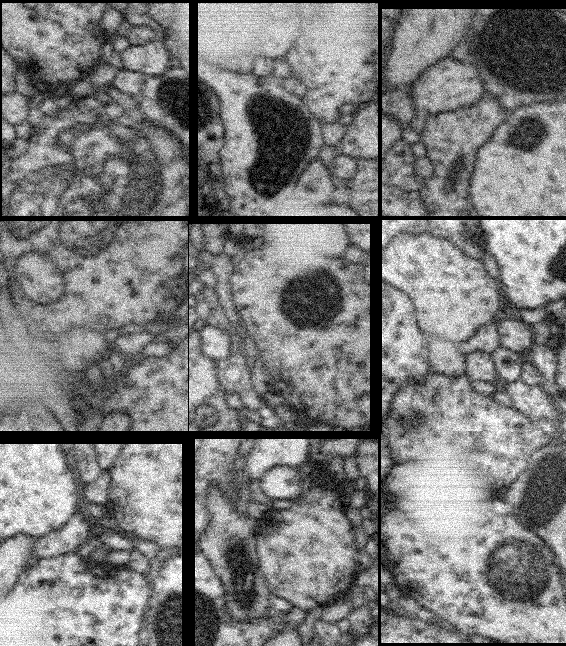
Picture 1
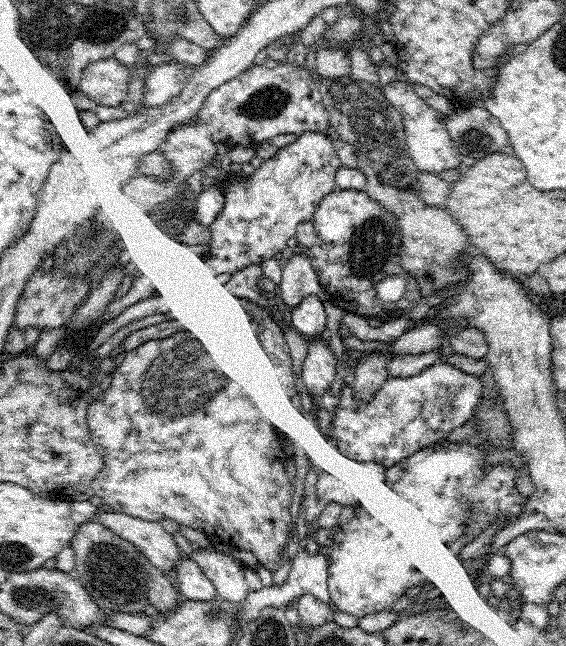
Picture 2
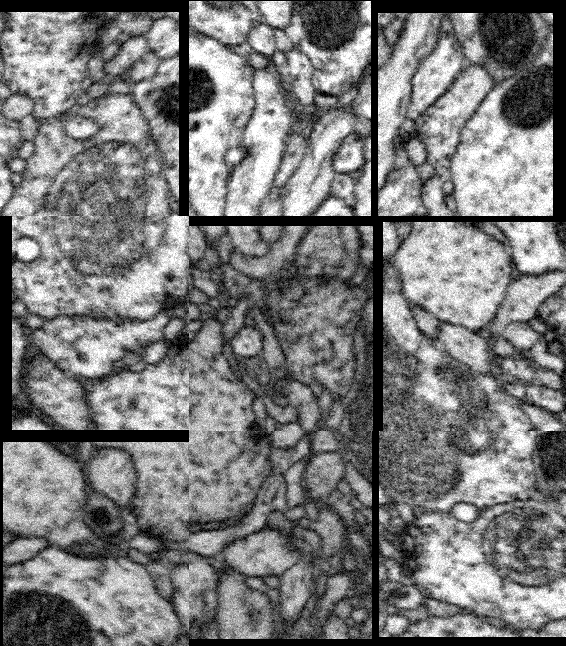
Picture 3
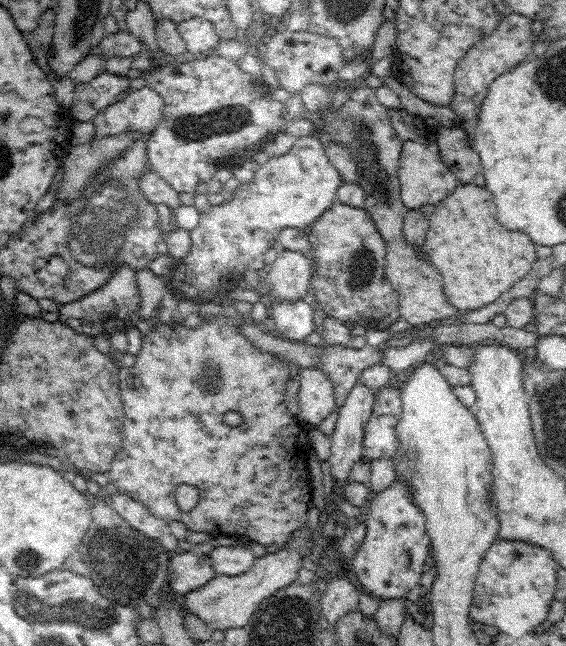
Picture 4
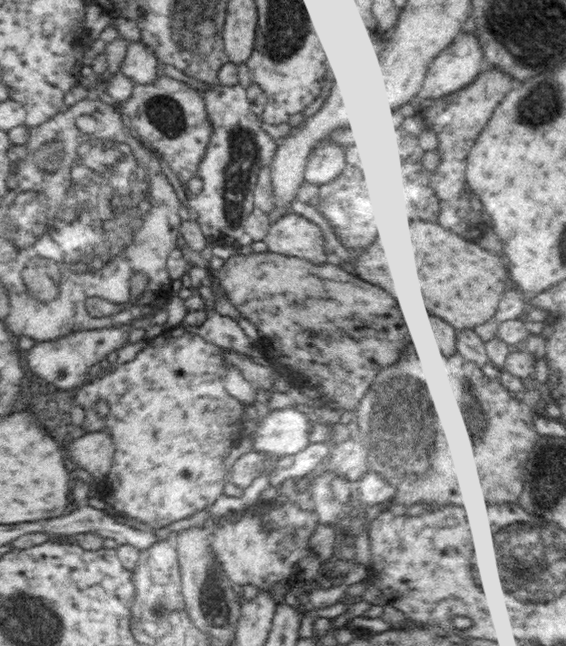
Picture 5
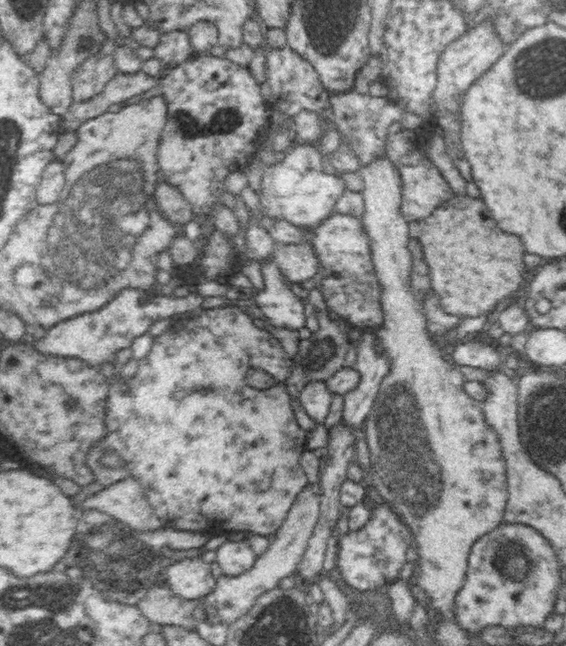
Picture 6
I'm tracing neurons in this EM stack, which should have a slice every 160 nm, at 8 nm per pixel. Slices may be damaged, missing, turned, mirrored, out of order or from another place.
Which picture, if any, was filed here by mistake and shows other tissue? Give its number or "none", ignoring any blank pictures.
none

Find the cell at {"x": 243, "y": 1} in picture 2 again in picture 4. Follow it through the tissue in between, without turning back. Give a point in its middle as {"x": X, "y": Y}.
{"x": 200, "y": 34}

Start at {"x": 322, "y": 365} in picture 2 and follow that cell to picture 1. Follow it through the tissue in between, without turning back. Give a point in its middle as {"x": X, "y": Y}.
{"x": 287, "y": 447}

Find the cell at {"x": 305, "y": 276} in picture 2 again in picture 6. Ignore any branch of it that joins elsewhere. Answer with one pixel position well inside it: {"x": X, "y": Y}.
{"x": 297, "y": 262}

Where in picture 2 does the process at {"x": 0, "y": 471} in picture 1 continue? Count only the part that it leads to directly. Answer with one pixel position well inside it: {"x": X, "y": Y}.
{"x": 16, "y": 527}

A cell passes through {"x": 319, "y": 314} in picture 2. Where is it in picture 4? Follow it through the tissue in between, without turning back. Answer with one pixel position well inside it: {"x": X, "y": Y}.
{"x": 294, "y": 318}

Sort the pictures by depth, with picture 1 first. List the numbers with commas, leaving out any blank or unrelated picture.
1, 5, 3, 6, 4, 2

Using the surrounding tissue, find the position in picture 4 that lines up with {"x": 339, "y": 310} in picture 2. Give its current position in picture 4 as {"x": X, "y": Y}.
{"x": 339, "y": 320}

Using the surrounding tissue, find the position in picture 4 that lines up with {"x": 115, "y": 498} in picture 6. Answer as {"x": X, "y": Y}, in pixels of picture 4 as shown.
{"x": 117, "y": 489}

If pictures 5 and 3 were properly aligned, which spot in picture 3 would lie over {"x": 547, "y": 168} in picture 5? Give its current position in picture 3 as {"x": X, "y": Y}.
{"x": 520, "y": 178}

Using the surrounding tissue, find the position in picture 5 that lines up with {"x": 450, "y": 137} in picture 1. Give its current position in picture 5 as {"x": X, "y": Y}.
{"x": 450, "y": 127}

